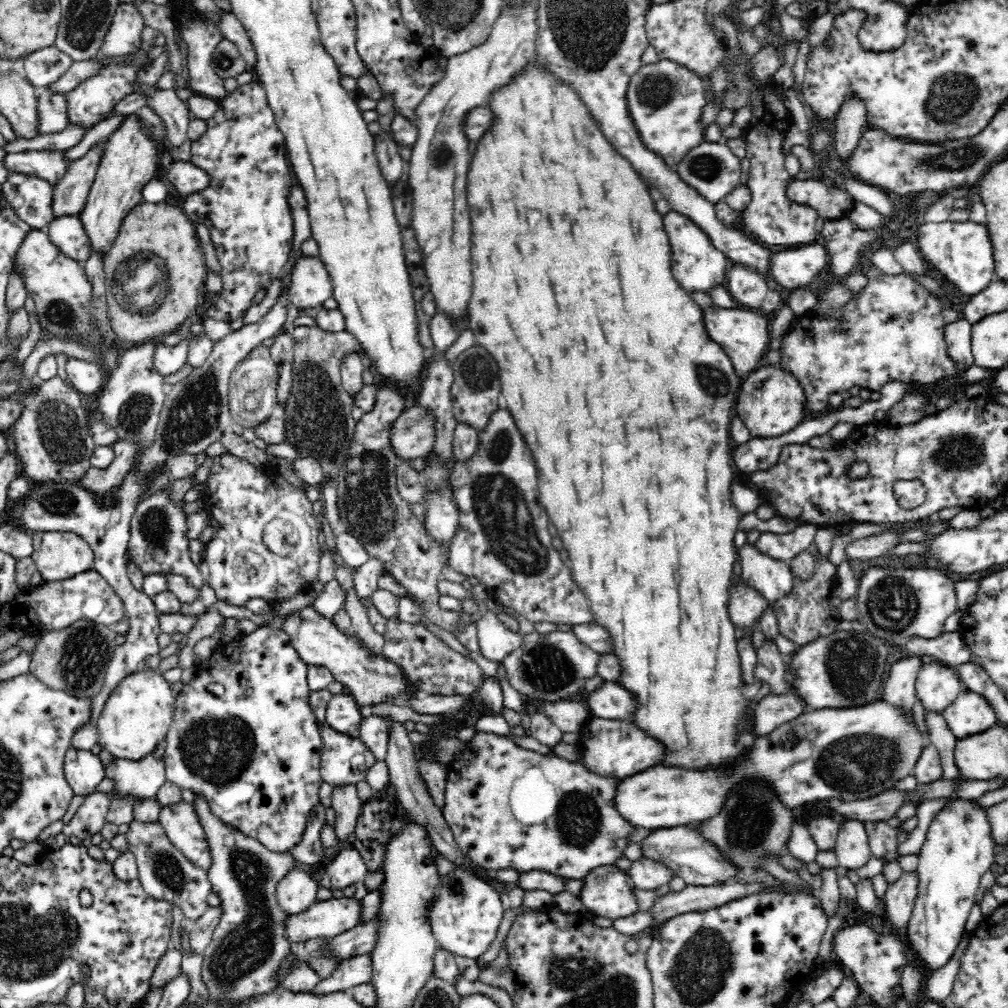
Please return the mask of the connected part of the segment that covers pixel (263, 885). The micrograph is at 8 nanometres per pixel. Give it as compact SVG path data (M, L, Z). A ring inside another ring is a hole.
M196 795L194 810L206 833L212 855L212 864L207 870L211 891L220 897L221 915L215 926L211 941L203 951L202 979L208 987L210 1001L242 1005L253 999L271 994L279 985L277 974L284 964L286 956L291 954L291 944L286 939L286 920L289 914L278 905L276 886L291 870L301 869L302 863L290 853L272 852L258 840L245 835L242 831L224 823L212 813L208 801L202 795Z

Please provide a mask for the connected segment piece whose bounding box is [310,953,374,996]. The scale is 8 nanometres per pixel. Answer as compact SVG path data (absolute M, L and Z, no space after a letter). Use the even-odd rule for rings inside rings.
M370 953L353 956L341 961L332 976L322 979L310 993L320 996L337 991L350 991L360 984L370 983L372 976Z

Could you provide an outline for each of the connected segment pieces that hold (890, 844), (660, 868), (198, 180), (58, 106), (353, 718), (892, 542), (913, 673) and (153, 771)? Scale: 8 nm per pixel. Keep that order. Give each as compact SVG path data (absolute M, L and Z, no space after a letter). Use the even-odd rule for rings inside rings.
M866 820L863 823L873 856L885 860L885 863L897 860L899 858L896 853L899 845L897 828L888 825L886 821Z
M644 856L632 862L627 873L633 882L633 886L642 890L655 890L662 884L668 884L674 875L672 869L660 861Z
M166 159L161 164L157 176L170 182L178 192L185 195L204 190L210 182L210 177L204 169L188 162L172 163Z
M44 90L38 100L38 131L40 134L60 132L68 126L67 94Z
M346 691L332 695L327 704L325 720L338 732L359 737L364 715L364 712L360 712L354 696Z
M886 532L877 536L862 538L862 540L852 540L846 547L846 557L850 560L860 559L866 561L875 559L885 554L889 548L894 548L902 543L899 535L894 532Z
M915 655L894 662L881 694L884 702L905 710L909 720L913 718L912 706L917 698L915 682L921 666L920 656Z
M146 755L140 760L112 760L105 766L106 777L113 779L115 796L134 795L138 799L151 799L166 782L164 761Z

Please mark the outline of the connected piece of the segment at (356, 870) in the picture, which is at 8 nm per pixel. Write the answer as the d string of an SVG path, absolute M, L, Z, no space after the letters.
M352 847L342 848L324 868L319 886L331 891L344 889L359 880L364 880L368 871L366 861L358 850Z

